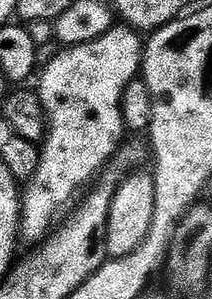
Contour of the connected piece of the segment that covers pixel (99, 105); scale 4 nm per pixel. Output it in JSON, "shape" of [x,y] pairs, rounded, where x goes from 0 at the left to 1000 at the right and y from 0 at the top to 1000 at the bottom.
{"shape":[[[561,77],[514,104],[495,104],[495,117],[476,117],[420,144],[283,161],[274,167],[283,177],[222,221],[212,221],[217,214],[198,221],[175,258],[175,274],[184,271],[175,308],[184,344],[203,355],[212,455],[184,498],[184,542],[165,562],[165,585],[123,595],[99,632],[104,803],[165,806],[160,813],[217,806],[245,769],[264,763],[283,729],[340,696],[358,662],[434,615],[425,605],[481,572],[486,548],[519,525],[528,535],[547,522],[552,502],[585,468],[585,462],[575,465],[580,445],[590,448],[580,294],[660,254],[679,147],[679,127],[642,100]]]}

